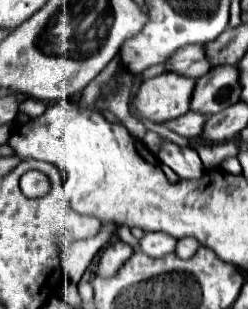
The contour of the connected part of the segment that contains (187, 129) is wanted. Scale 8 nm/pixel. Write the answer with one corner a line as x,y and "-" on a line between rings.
194,110
186,112
182,118
174,118
170,122
166,122
164,126
172,128
174,132
178,132
180,136
186,136
186,138
198,138
202,134
202,126
206,126
206,114
196,114

